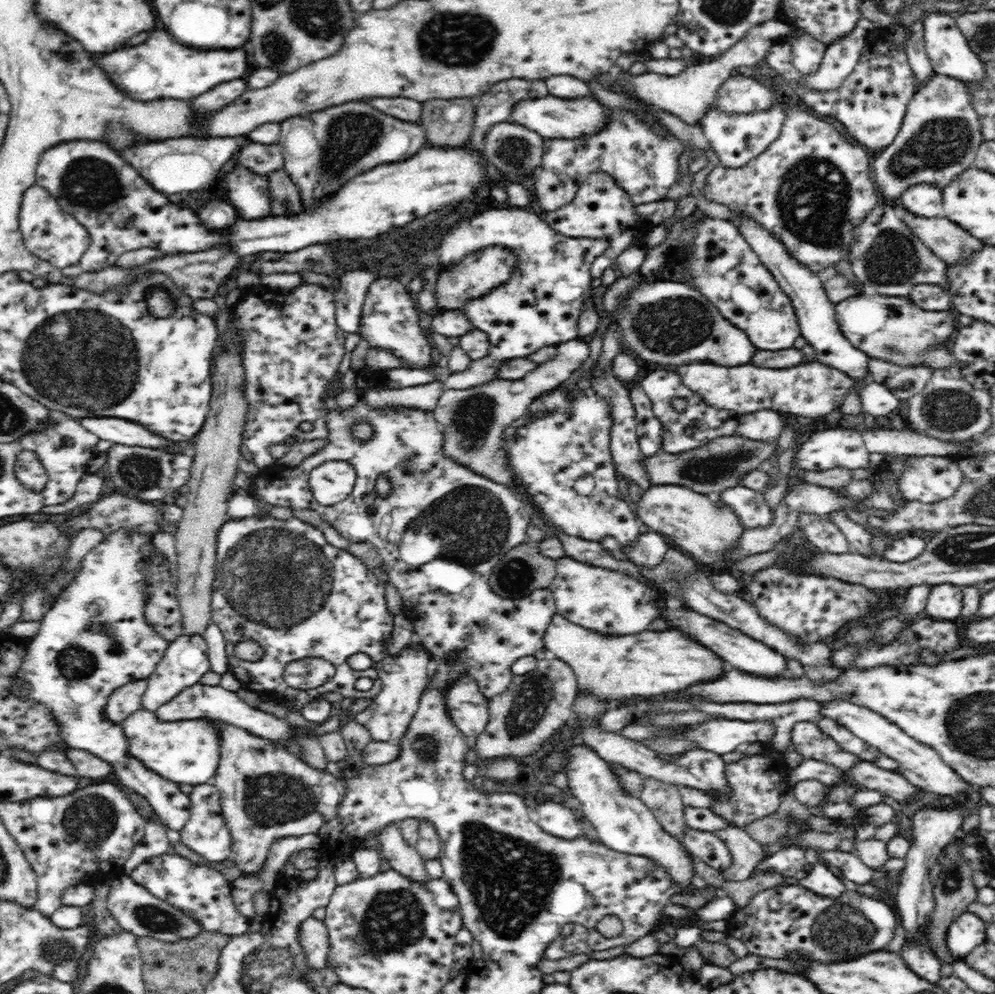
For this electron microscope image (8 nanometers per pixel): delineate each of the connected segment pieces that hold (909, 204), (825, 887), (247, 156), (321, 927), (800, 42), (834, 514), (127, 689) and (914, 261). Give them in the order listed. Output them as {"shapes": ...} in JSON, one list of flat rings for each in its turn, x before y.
{"shapes":[[[920,183,910,186,900,195,900,203,905,212,916,217,945,217,942,208,943,194,941,187,931,183]],[[821,863,814,864,809,873,800,875,799,885,824,898,836,899,846,893,842,880]],[[249,141,234,158,234,165,240,163,254,173,266,176,269,172,283,166,282,147,278,141,269,145]],[[308,918,302,922,299,944,303,947,306,958,302,959,307,968,324,969,330,952,330,936,323,920]],[[793,31,790,36,785,36,785,41,791,46,792,65,802,76,814,74,820,68,826,45,807,33,796,38,793,36]],[[837,510,828,513,832,521,844,534,852,547,852,551,867,558,876,558,878,555,871,549,871,532,868,528,854,522,848,517,846,510]],[[138,679,120,688,109,697,105,706,105,717,114,724,121,724,124,718,142,707,142,698,148,686,148,679]],[[881,201,864,222,858,224,852,231,856,235,856,244,850,248,848,259,867,295,881,293,906,297,914,286,920,284,935,284,942,288,950,288,946,273,947,264,912,232,888,202]]]}

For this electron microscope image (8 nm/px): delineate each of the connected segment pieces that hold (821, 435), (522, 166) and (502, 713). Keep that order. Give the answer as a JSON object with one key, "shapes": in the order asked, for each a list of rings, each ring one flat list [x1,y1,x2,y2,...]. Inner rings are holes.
{"shapes":[[[840,426,818,431,800,444,794,464,802,470,814,472,842,467,870,469,870,452,865,448,863,434]],[[498,122,486,133,484,158,516,180,542,166,544,138,514,122]],[[560,659,537,660,537,665,526,674,515,675,504,693,490,700,488,704,488,724,484,732,476,737,472,744,480,762,498,757,530,756,543,747,543,742,574,720,572,706,578,696,577,676,570,665]]]}

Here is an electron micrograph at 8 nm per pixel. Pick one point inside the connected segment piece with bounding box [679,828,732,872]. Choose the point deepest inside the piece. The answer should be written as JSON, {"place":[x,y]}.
{"place":[707,846]}

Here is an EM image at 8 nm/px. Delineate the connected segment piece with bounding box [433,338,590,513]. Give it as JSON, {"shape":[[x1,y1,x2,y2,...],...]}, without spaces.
{"shape":[[580,338,560,343,556,345,556,349,554,359,544,362,542,368,528,372,520,380,500,379,464,390,444,389,433,410,434,419,440,425,445,438,445,456,497,484,504,484,512,489,528,504,533,513,533,502,528,499,528,493,514,481,514,474,509,468,508,453,504,449,504,431,514,420,526,415,527,406,537,396,560,386,560,383,568,379,590,356,588,343]]}

